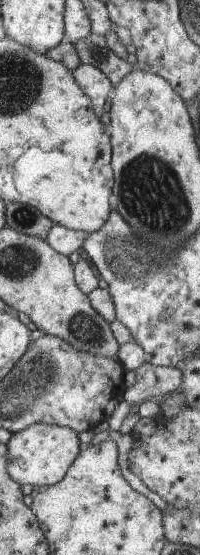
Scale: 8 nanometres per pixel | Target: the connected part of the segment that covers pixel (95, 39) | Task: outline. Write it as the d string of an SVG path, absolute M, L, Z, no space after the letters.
M90 33L74 46L84 65L101 68L111 78L114 87L117 87L132 72L134 66L120 58L112 49L106 49L105 44L104 35Z

